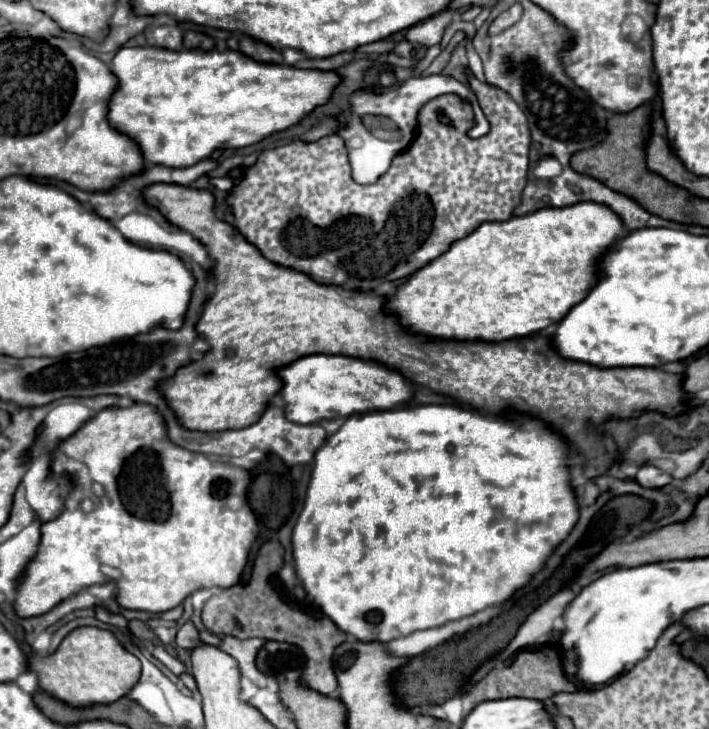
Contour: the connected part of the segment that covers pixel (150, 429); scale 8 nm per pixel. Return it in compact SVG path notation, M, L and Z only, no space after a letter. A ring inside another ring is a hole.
M134 403L130 407L110 407L100 411L72 437L58 445L52 457L52 471L66 471L74 477L76 487L66 499L64 513L42 525L38 553L28 563L14 601L20 617L44 615L70 595L98 583L108 583L100 565L110 565L122 571L122 577L118 579L120 591L116 595L118 605L150 613L174 609L198 589L228 589L240 581L252 543L258 537L258 521L248 505L252 475L242 467L224 461L210 461L202 453L174 445L168 439L164 419L156 407ZM92 483L100 483L104 487L102 497L92 493ZM84 499L94 501L96 509L84 513L80 509L80 501ZM144 569L148 569L148 589L144 589Z

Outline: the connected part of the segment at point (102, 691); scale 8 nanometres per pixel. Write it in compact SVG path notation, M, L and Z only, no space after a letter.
M78 627L64 637L60 647L46 657L30 653L28 667L38 673L40 687L56 693L68 705L92 705L118 701L128 695L140 679L140 659L126 651L112 631L100 627Z

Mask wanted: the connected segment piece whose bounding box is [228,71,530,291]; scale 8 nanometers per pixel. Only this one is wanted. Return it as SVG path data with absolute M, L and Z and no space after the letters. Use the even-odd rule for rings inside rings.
M468 71L468 79L470 79L470 85L472 85L472 91L476 93L478 97L478 103L480 107L484 109L484 113L494 113L494 121L490 123L490 131L478 139L470 139L464 131L458 131L458 129L452 129L452 127L444 127L444 123L440 121L440 115L444 115L444 99L438 97L430 103L426 103L418 115L418 121L420 121L420 127L418 127L418 133L416 133L416 139L414 143L404 151L400 153L386 175L382 175L378 179L378 183L374 185L358 185L354 183L354 179L350 177L350 163L348 163L348 151L344 147L344 139L340 135L330 135L330 137L322 137L314 143L302 143L302 141L296 141L296 143L288 143L286 147L278 147L278 149L270 149L266 153L262 153L256 161L254 167L250 167L246 171L246 177L240 181L240 185L236 185L228 197L228 205L232 207L232 213L234 213L234 225L238 227L238 231L252 243L256 245L262 255L278 265L284 265L284 267L290 267L290 269L296 269L296 271L302 271L306 275L310 275L314 281L318 283L324 283L324 285L344 285L346 289L358 289L358 291L372 291L376 289L380 283L384 281L396 281L396 279L402 279L402 277L410 277L414 275L418 269L422 269L424 265L428 265L430 261L434 261L436 257L440 257L442 253L446 253L450 249L450 245L458 239L464 239L466 235L470 235L480 223L484 221L508 221L512 217L512 211L520 205L520 197L522 197L522 189L526 185L526 175L528 175L528 147L530 147L530 129L528 129L528 121L526 121L526 115L522 113L522 109L502 91L502 89L496 89L488 83L480 83L478 79L474 79ZM398 203L398 221L390 221L390 215L394 211Z

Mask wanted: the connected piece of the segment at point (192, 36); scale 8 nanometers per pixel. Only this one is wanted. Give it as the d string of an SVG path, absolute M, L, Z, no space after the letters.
M188 31L184 35L184 49L204 49L204 51L210 51L210 49L214 49L214 39L204 35L204 33L198 33L198 31Z

